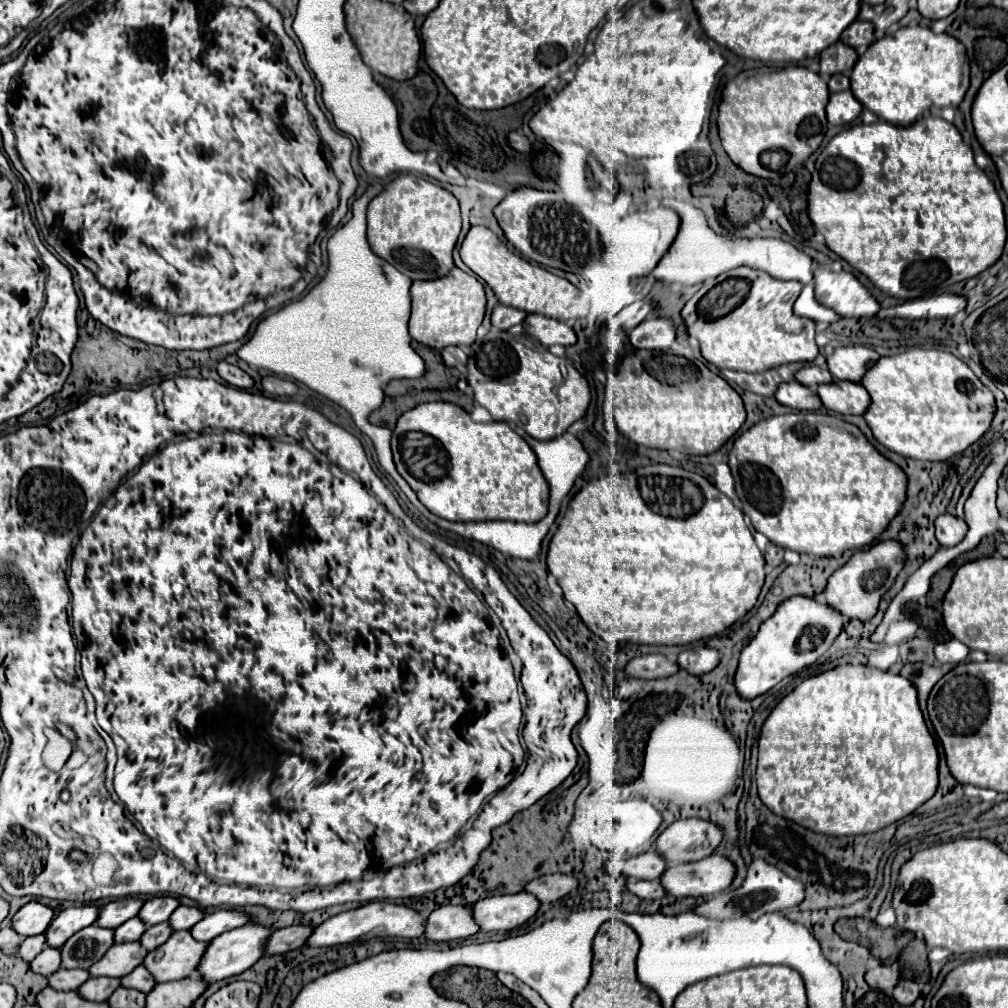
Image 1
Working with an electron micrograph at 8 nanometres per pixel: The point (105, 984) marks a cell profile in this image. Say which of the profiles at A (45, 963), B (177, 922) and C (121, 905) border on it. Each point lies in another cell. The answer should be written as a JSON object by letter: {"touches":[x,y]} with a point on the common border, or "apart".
{"A":"apart","B":"apart","C":"apart"}

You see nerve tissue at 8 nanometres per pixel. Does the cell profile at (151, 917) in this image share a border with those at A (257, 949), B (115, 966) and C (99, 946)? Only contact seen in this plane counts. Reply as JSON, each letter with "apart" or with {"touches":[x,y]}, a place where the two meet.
{"A":"apart","B":"apart","C":"apart"}

